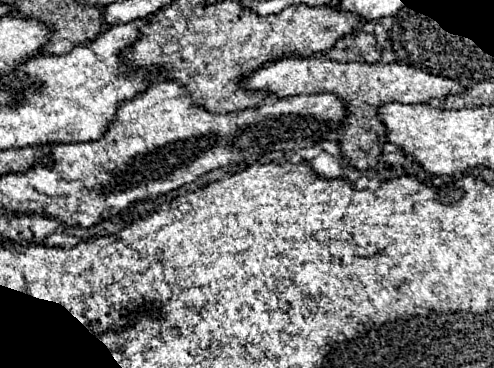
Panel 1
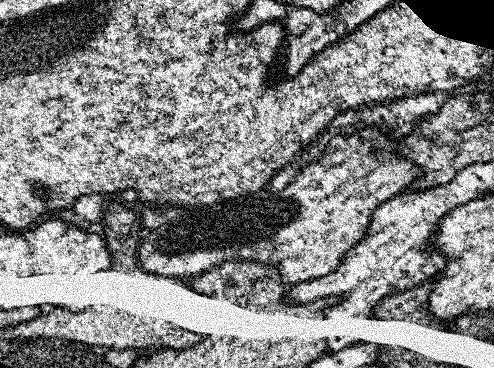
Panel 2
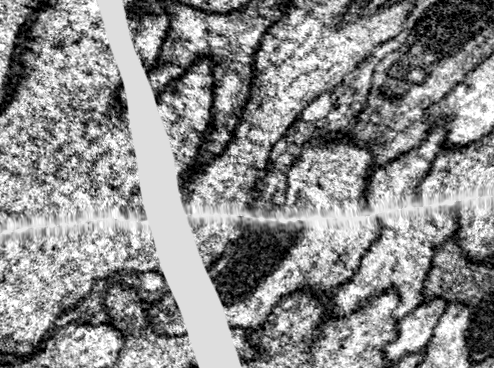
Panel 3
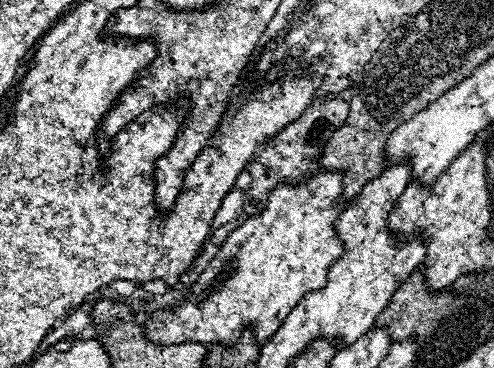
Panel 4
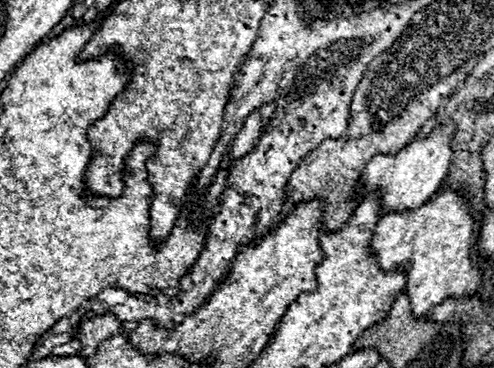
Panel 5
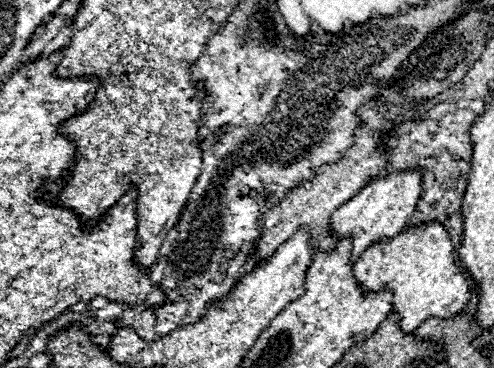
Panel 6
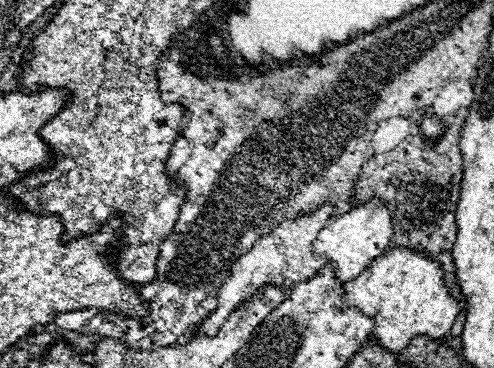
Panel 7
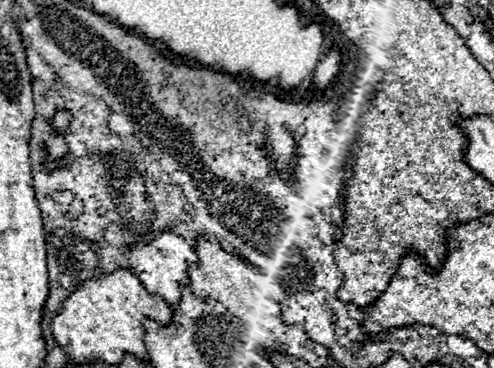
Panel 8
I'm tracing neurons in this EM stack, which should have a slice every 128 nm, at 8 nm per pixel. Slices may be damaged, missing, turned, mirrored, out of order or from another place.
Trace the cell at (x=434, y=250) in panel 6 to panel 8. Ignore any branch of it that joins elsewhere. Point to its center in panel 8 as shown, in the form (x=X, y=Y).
(x=103, y=321)

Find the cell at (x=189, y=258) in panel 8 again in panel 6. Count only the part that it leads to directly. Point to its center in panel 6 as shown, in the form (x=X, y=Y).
(x=380, y=210)

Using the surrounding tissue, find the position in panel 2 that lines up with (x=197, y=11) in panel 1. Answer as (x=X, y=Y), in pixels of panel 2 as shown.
(x=311, y=353)

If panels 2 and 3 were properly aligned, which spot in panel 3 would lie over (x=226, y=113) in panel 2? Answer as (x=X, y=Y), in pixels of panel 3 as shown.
(x=212, y=143)

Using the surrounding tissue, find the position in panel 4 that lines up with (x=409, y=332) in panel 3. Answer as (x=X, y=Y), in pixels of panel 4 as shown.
(x=377, y=339)

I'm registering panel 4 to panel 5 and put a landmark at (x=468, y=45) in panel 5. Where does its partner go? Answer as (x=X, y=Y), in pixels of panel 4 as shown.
(x=470, y=49)

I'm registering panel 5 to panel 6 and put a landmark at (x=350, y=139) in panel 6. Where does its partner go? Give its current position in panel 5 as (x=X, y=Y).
(x=350, y=136)

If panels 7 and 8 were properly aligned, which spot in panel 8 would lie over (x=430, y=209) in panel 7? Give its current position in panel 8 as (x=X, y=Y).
(x=66, y=203)

